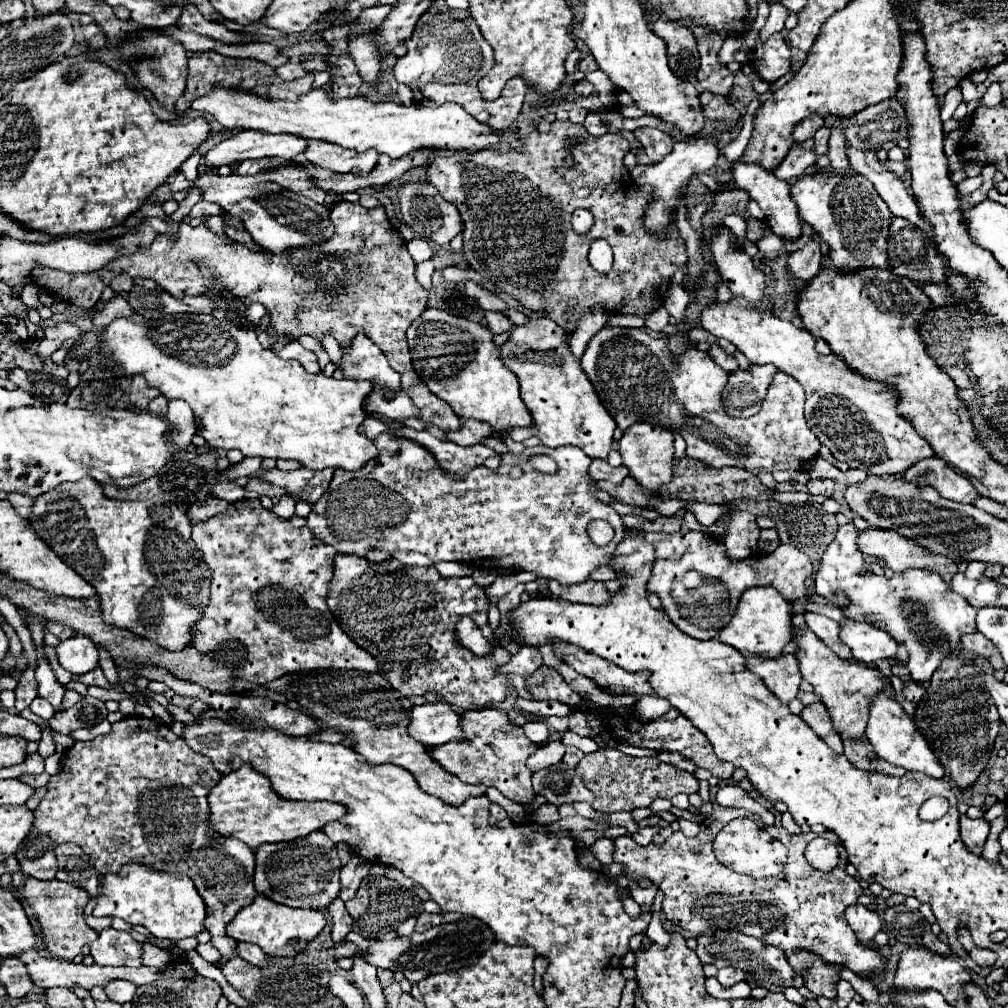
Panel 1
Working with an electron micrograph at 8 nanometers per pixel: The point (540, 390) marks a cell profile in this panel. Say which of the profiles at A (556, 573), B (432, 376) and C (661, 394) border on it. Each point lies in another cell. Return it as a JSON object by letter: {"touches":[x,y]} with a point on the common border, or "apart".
{"A":{"touches":[568,445]},"B":{"touches":[518,384]},"C":{"touches":[596,393]}}

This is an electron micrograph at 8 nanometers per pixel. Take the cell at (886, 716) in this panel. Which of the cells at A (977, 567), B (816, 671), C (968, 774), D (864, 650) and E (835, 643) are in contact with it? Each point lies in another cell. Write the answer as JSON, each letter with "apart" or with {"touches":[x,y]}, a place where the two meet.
{"A":"apart","B":{"touches":[868,709]},"C":{"touches":[929,745]},"D":"apart","E":"apart"}

